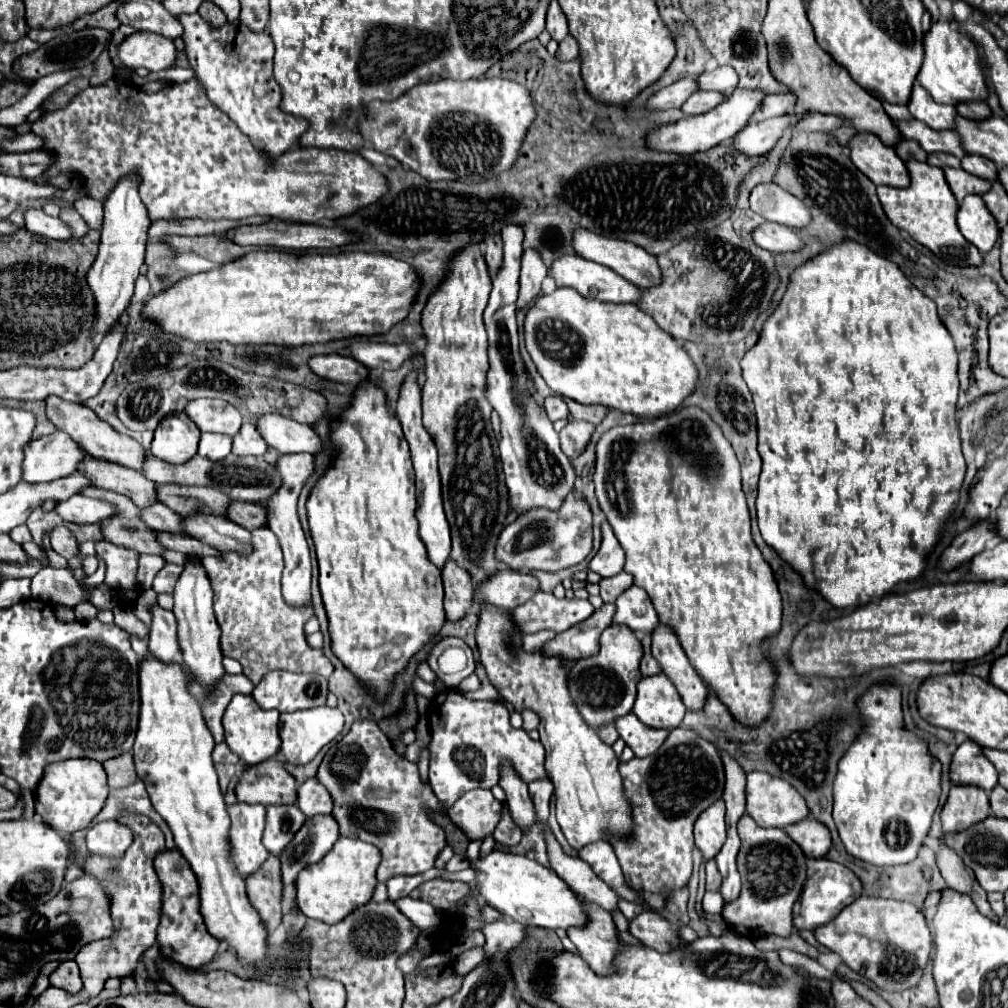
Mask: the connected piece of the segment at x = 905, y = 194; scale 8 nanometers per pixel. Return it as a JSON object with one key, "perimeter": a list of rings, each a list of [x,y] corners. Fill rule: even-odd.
{"perimeter":[[[911,159],[907,163],[911,185],[907,189],[895,189],[881,185],[877,187],[879,201],[891,219],[891,223],[903,231],[907,231],[917,243],[925,245],[933,255],[937,255],[943,263],[955,265],[955,267],[979,267],[983,265],[983,255],[977,247],[973,247],[961,233],[955,223],[955,215],[959,209],[959,203],[955,195],[951,193],[943,169],[933,167],[929,163],[921,163]]]}

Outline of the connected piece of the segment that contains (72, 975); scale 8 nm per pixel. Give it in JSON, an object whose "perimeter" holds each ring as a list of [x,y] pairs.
{"perimeter":[[[65,961],[61,963],[51,975],[49,975],[51,985],[69,989],[69,991],[79,991],[81,989],[81,979],[79,979],[79,969],[75,961]]]}

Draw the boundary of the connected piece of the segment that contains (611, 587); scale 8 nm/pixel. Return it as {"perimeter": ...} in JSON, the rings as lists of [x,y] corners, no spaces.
{"perimeter":[[[621,571],[621,573],[613,575],[613,577],[605,577],[605,579],[601,579],[601,583],[599,583],[599,587],[601,587],[601,597],[603,597],[605,603],[613,603],[613,601],[617,599],[617,595],[623,593],[623,591],[625,591],[627,587],[631,587],[631,585],[633,585],[633,579],[631,579],[631,575],[625,573],[625,571]]]}

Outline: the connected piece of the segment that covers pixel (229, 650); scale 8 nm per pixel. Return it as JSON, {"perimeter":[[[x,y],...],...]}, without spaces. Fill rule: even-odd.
{"perimeter":[[[257,527],[251,531],[253,537],[253,551],[249,555],[237,553],[237,551],[223,551],[219,557],[205,557],[205,567],[211,575],[211,587],[213,587],[213,609],[217,623],[221,627],[221,649],[223,655],[237,659],[243,665],[243,675],[247,675],[255,685],[261,681],[261,677],[275,669],[295,671],[295,673],[319,673],[323,677],[331,677],[333,663],[323,655],[321,649],[313,649],[307,643],[305,635],[305,623],[315,615],[313,605],[293,607],[283,599],[281,593],[281,575],[285,567],[283,551],[279,545],[277,535],[269,527]]]}

